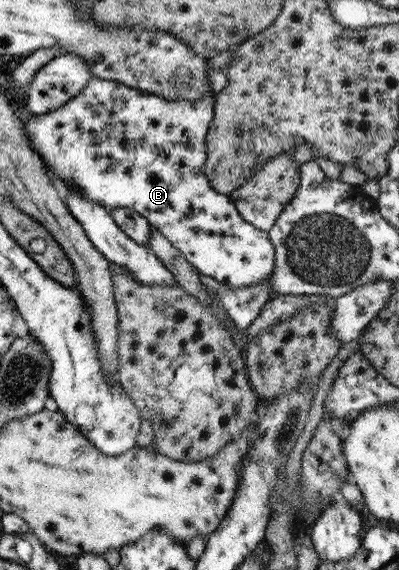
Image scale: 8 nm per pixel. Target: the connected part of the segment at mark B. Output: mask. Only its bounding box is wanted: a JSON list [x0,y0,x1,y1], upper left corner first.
[23,77,274,287]

